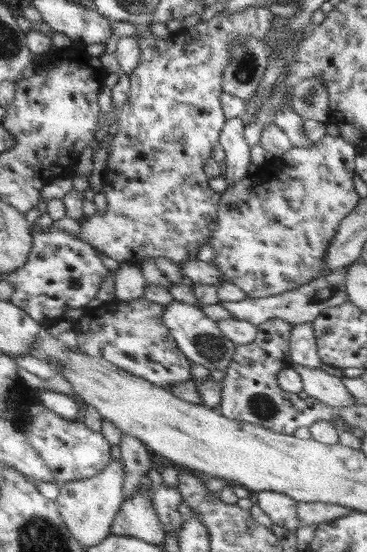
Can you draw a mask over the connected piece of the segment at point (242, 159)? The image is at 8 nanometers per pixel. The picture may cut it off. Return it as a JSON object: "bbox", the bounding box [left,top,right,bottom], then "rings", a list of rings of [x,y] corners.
{"bbox":[219,117,253,191],"rings":[[[231,117],[225,121],[225,127],[219,135],[219,145],[225,151],[225,165],[223,165],[223,181],[225,191],[231,191],[241,179],[245,179],[253,167],[249,163],[249,145],[243,137],[245,125],[241,117]]]}

